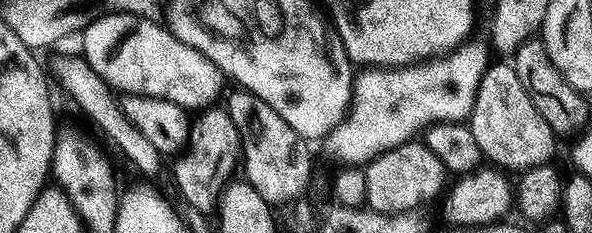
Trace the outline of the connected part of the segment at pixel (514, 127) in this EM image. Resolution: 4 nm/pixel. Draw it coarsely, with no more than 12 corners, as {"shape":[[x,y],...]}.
{"shape":[[493,63],[467,126],[482,158],[524,171],[554,160],[553,129],[512,64]]}

